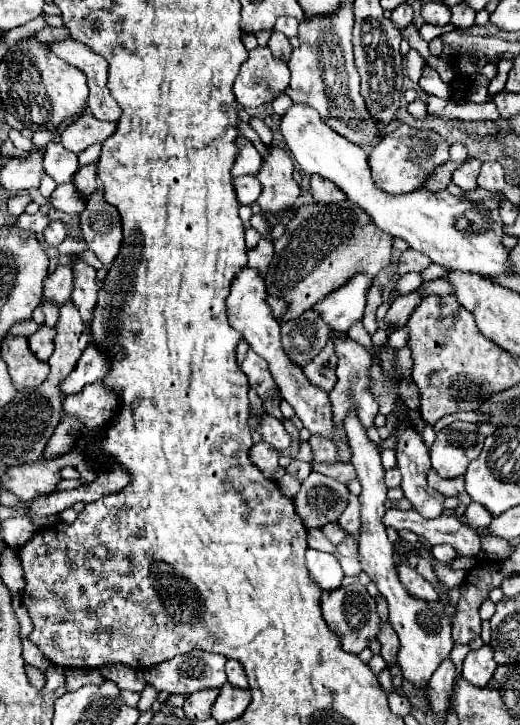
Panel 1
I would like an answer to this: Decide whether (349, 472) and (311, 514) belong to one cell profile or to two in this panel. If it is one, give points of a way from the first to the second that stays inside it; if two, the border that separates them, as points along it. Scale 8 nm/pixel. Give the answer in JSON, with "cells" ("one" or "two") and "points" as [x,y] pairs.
{"cells":"two","points":[[312,470],[328,475],[329,477],[336,479],[337,481],[347,484]]}

